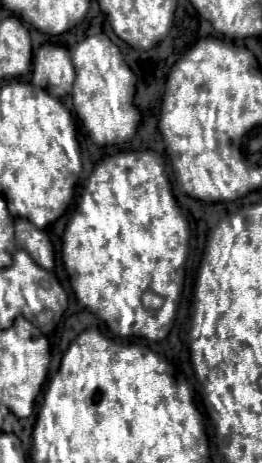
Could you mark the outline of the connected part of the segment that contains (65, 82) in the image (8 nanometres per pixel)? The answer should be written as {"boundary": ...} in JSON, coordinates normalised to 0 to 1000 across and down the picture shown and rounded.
{"boundary":[[[172,95],[134,117],[118,181],[179,194],[210,212],[240,212],[271,199],[286,173],[286,147],[271,117],[248,99]]]}

